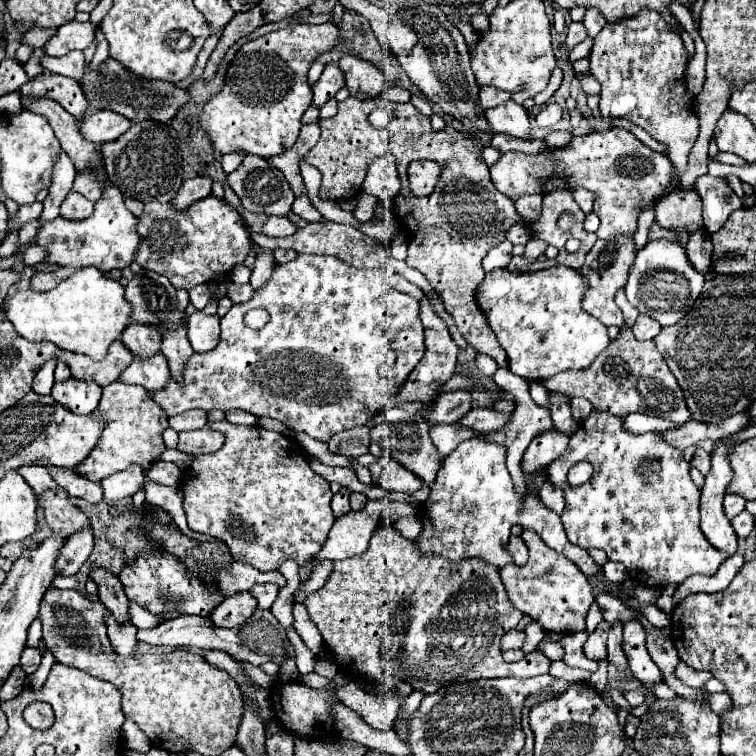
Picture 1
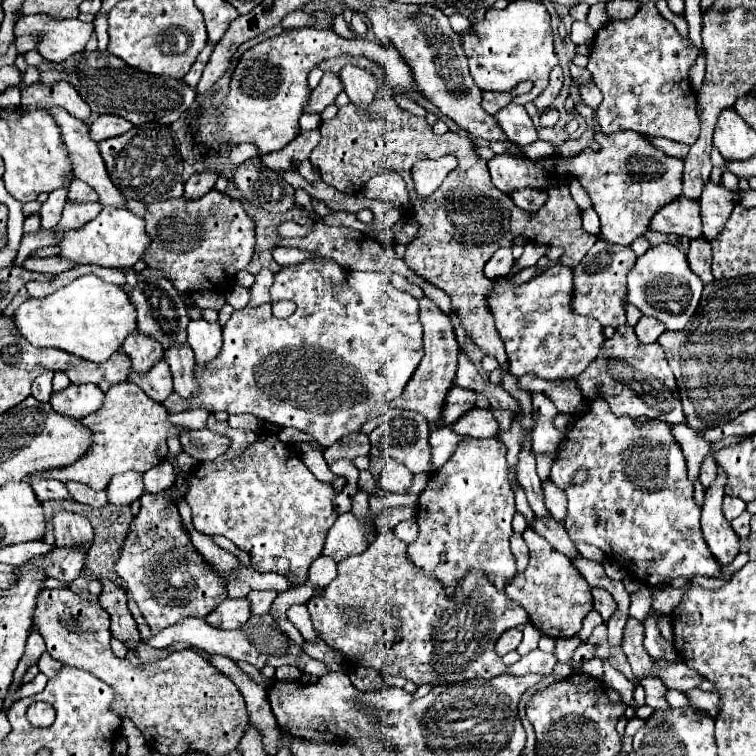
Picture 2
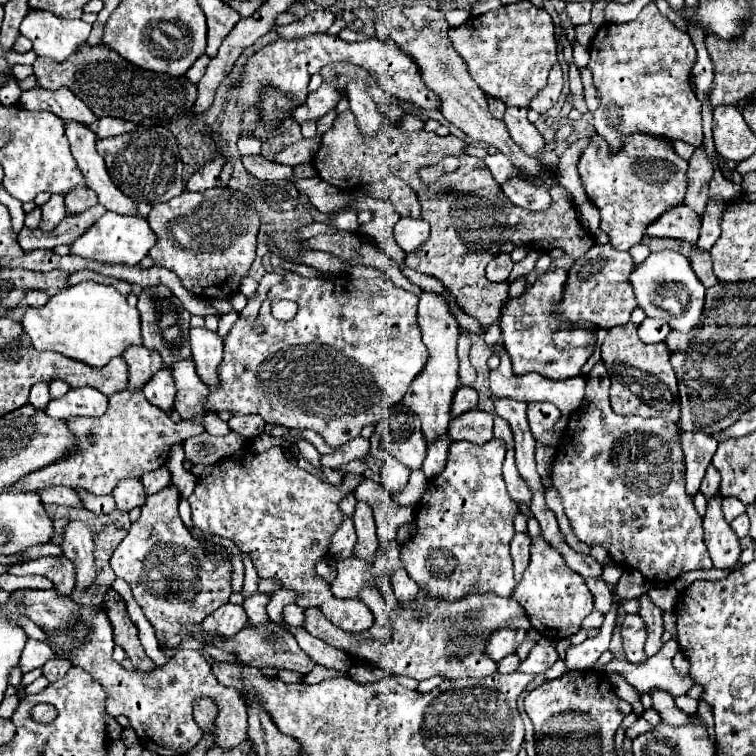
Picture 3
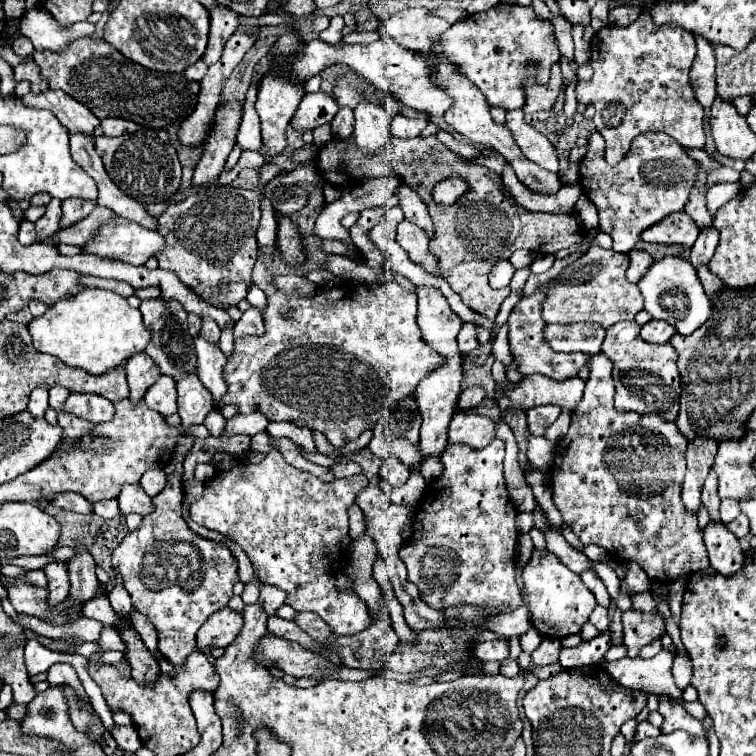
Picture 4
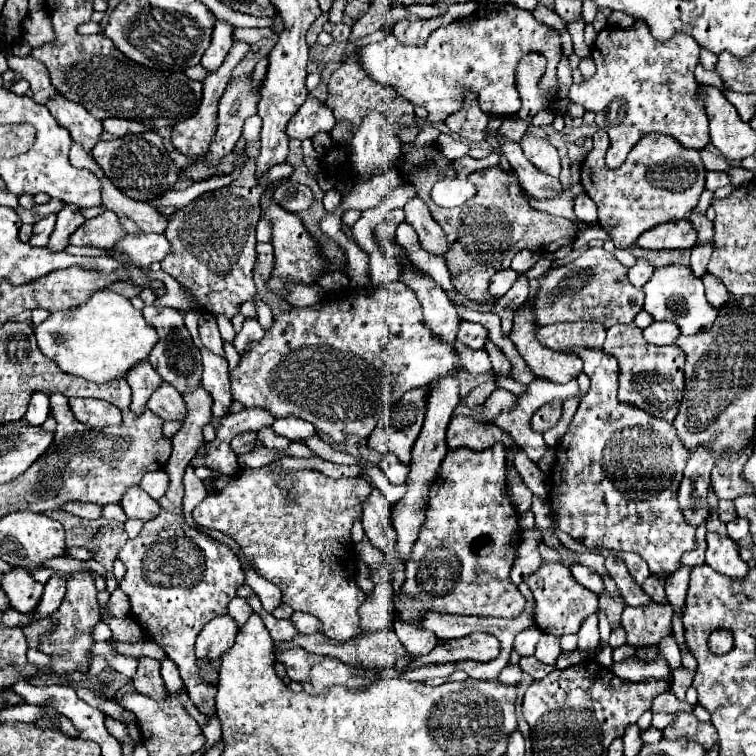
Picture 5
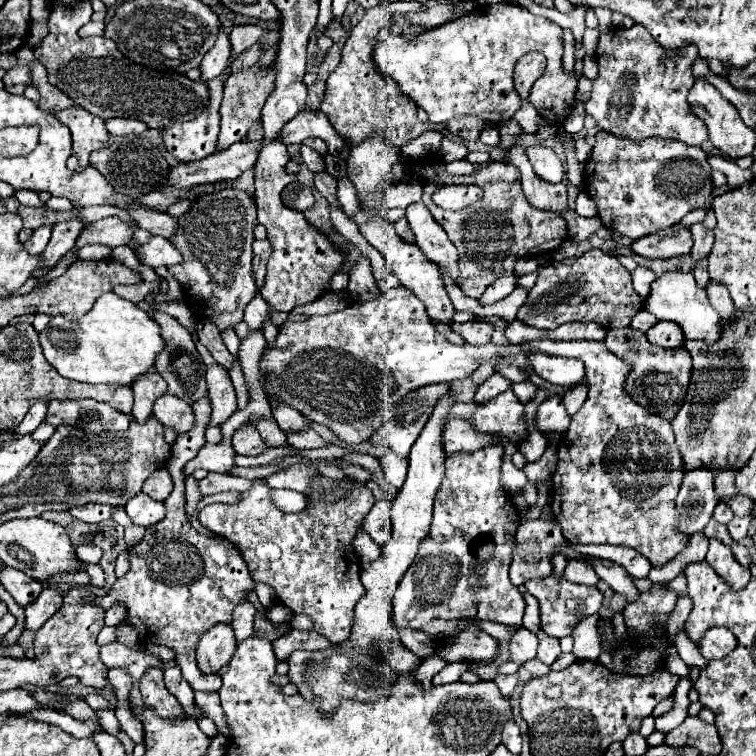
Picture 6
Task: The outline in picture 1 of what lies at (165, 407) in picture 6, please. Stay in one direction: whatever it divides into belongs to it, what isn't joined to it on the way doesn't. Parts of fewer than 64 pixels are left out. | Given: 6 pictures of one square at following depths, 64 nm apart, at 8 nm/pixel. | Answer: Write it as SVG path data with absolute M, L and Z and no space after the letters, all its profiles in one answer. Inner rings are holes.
M154 352L150 356L134 356L134 362L120 374L120 382L124 384L140 384L146 390L164 388L170 376L168 364L162 352Z

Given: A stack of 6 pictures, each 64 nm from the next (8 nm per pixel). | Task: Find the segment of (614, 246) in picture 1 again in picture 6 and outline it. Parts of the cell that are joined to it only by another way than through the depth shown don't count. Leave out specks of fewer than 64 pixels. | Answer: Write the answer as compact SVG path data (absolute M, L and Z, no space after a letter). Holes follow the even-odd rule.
M594 248L572 262L544 262L534 288L528 292L528 300L518 310L518 320L534 326L552 330L564 322L596 322L610 328L630 326L636 312L642 310L642 298L632 288L630 272L616 260L616 256Z

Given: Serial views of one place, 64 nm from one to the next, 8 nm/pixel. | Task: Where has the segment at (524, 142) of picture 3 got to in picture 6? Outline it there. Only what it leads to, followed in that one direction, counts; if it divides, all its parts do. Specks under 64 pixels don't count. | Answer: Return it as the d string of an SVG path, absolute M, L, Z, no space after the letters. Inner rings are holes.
M536 144L536 146L526 148L526 156L532 162L534 172L540 178L544 178L548 182L560 182L562 180L564 168L562 168L562 162L558 160L558 156L556 156L556 152L552 148Z

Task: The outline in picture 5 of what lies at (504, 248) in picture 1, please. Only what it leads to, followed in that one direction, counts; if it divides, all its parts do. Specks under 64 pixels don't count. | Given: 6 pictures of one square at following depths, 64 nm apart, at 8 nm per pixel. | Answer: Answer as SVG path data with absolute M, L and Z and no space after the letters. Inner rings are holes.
M512 268L494 272L494 276L490 278L490 294L494 294L496 298L504 296L510 290L510 286L516 282L516 278L518 278L518 274Z

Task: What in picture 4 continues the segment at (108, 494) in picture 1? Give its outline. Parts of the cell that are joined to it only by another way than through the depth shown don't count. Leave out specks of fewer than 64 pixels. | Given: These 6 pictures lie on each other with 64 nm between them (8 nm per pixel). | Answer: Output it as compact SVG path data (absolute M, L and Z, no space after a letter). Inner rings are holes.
M124 484L120 494L118 494L118 504L120 504L120 512L124 516L128 516L130 512L138 512L138 514L148 514L152 510L152 500L148 498L148 494L140 488L140 484Z

